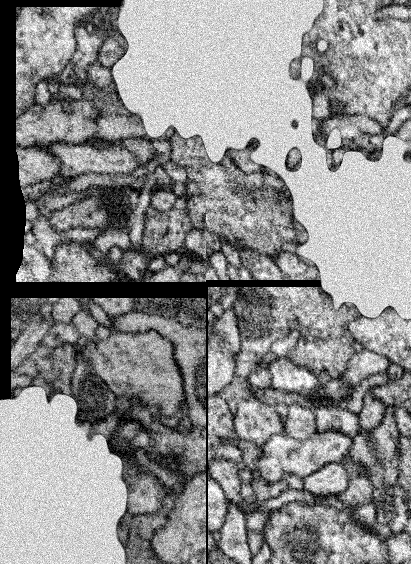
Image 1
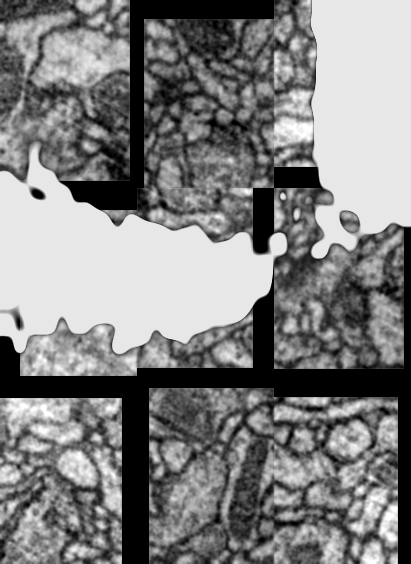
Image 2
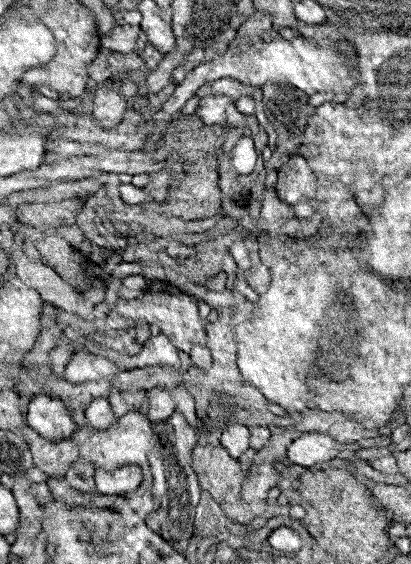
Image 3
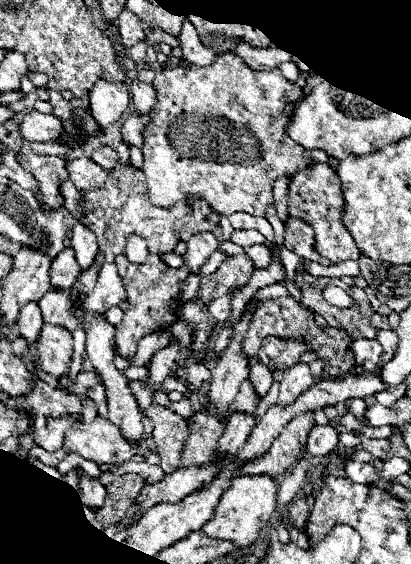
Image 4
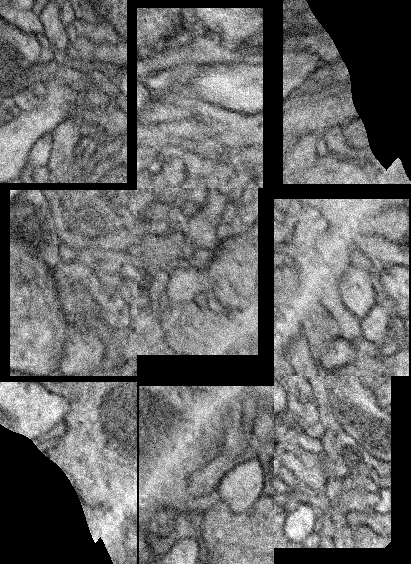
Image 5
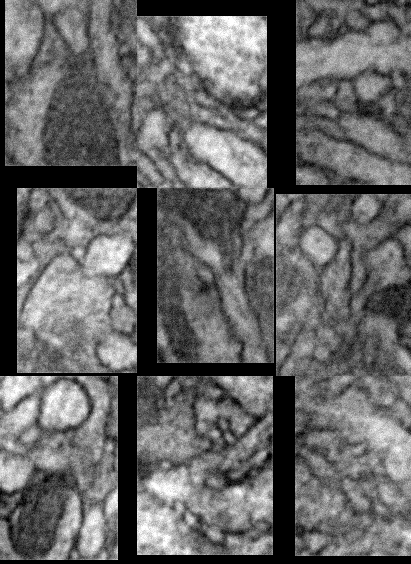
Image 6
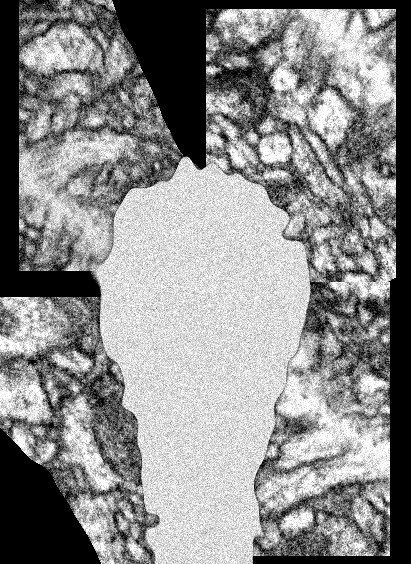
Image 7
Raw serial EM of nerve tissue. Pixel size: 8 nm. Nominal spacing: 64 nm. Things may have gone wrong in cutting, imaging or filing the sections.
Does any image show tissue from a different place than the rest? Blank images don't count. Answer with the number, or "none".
none

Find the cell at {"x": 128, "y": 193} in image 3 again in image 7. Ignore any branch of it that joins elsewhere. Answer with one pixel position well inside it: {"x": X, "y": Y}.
{"x": 40, "y": 126}

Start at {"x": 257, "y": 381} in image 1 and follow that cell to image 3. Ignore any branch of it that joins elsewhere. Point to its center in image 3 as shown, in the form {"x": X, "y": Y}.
{"x": 60, "y": 355}

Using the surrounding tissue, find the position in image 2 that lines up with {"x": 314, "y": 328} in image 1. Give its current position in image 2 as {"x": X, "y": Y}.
{"x": 296, "y": 316}

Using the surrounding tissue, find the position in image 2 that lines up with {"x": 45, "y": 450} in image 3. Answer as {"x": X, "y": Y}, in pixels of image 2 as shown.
{"x": 353, "y": 468}

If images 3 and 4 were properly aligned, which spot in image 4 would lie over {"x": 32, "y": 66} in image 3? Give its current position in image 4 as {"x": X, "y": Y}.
{"x": 326, "y": 533}

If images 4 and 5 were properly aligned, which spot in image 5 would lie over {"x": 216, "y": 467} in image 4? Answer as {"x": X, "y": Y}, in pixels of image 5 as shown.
{"x": 257, "y": 131}

